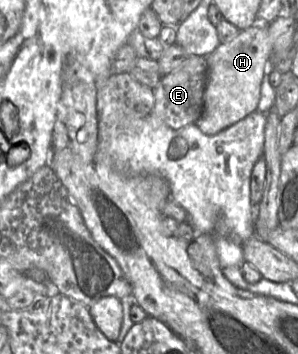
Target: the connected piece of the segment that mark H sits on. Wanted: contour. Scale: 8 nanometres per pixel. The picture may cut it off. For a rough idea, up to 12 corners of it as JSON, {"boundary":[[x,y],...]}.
{"boundary":[[268,24],[206,57],[201,117],[213,136],[257,111]]}

